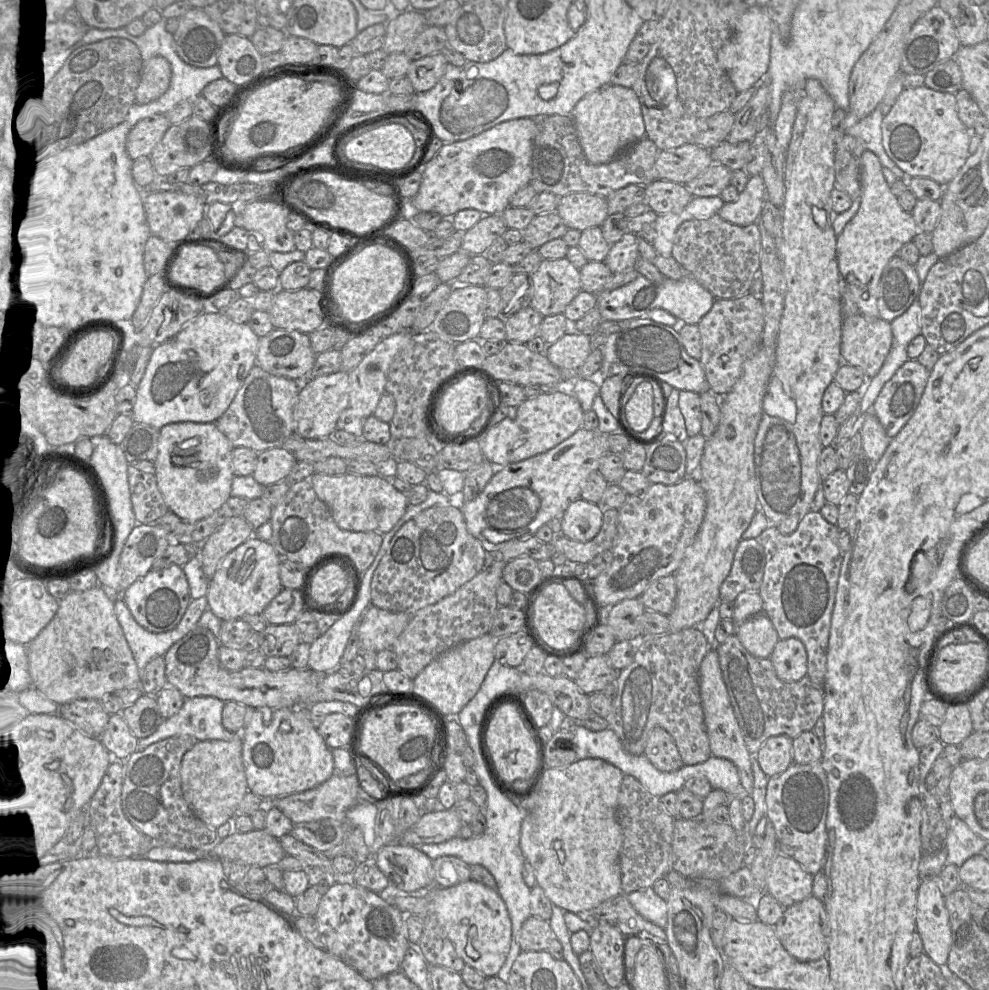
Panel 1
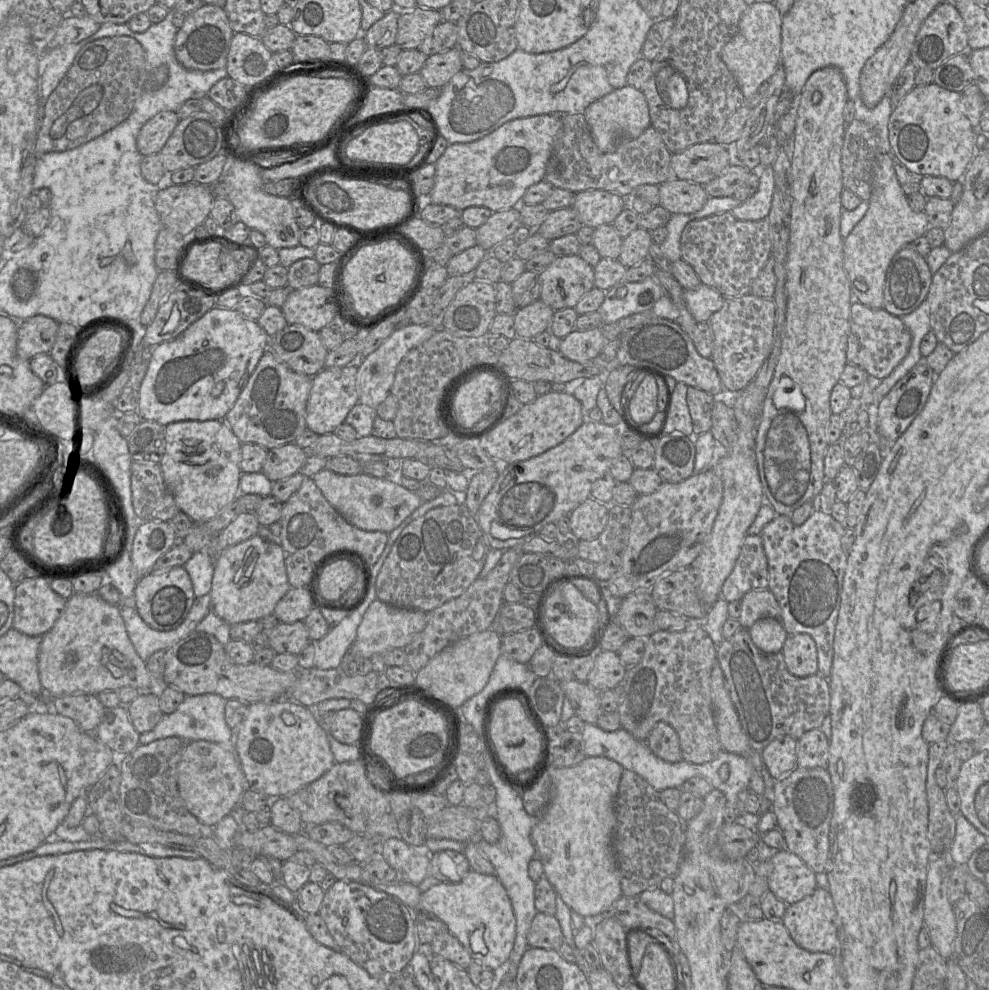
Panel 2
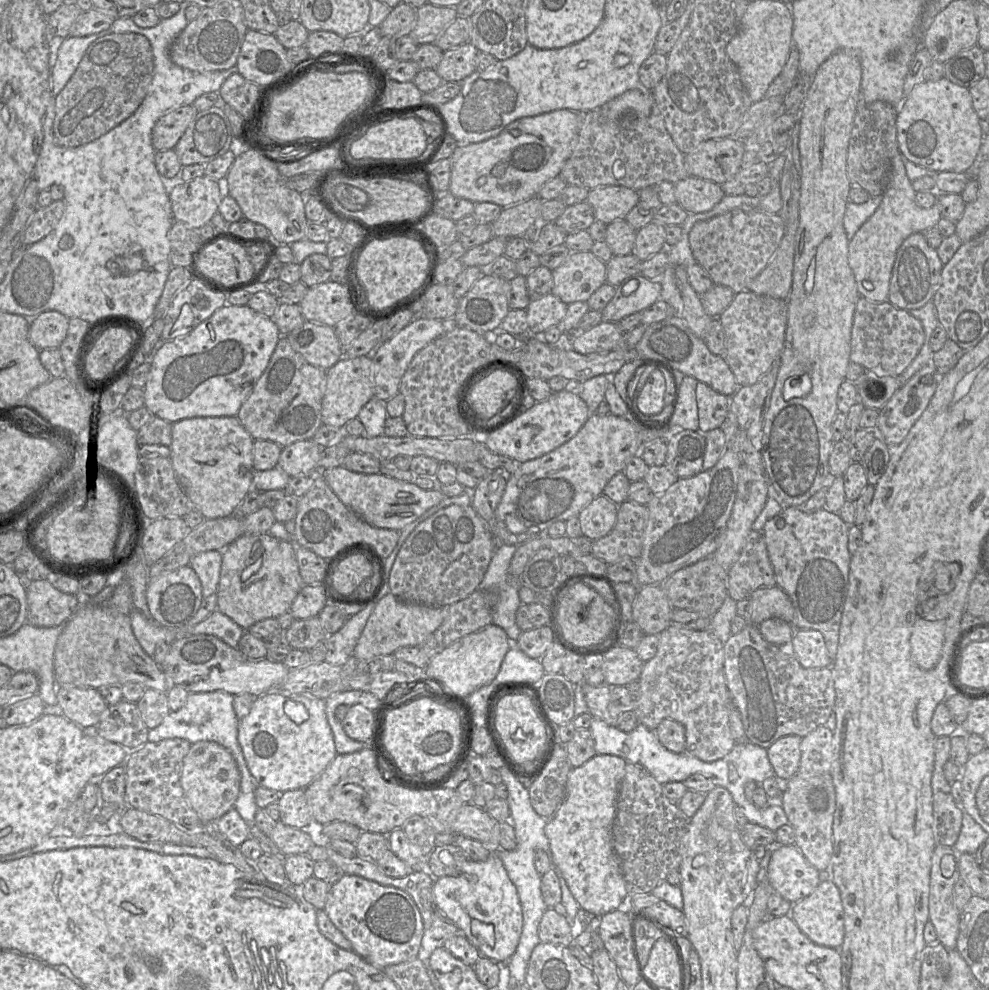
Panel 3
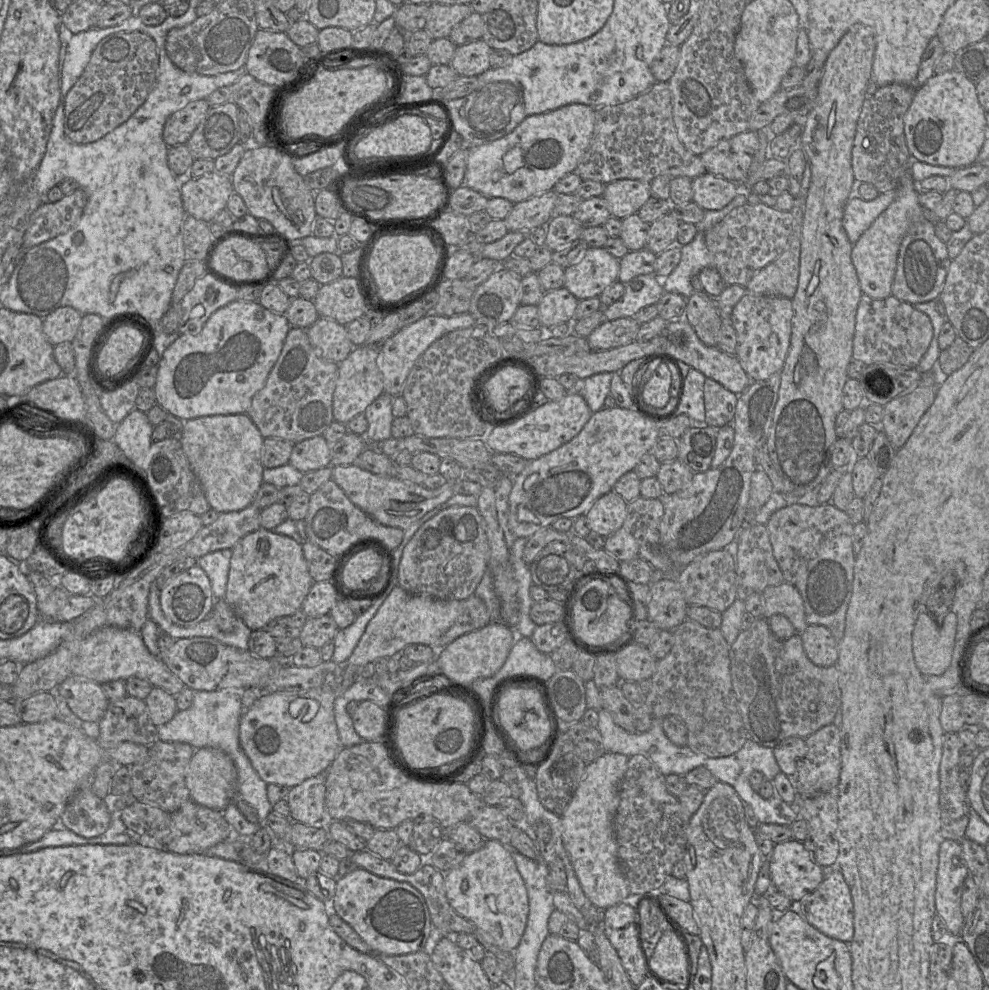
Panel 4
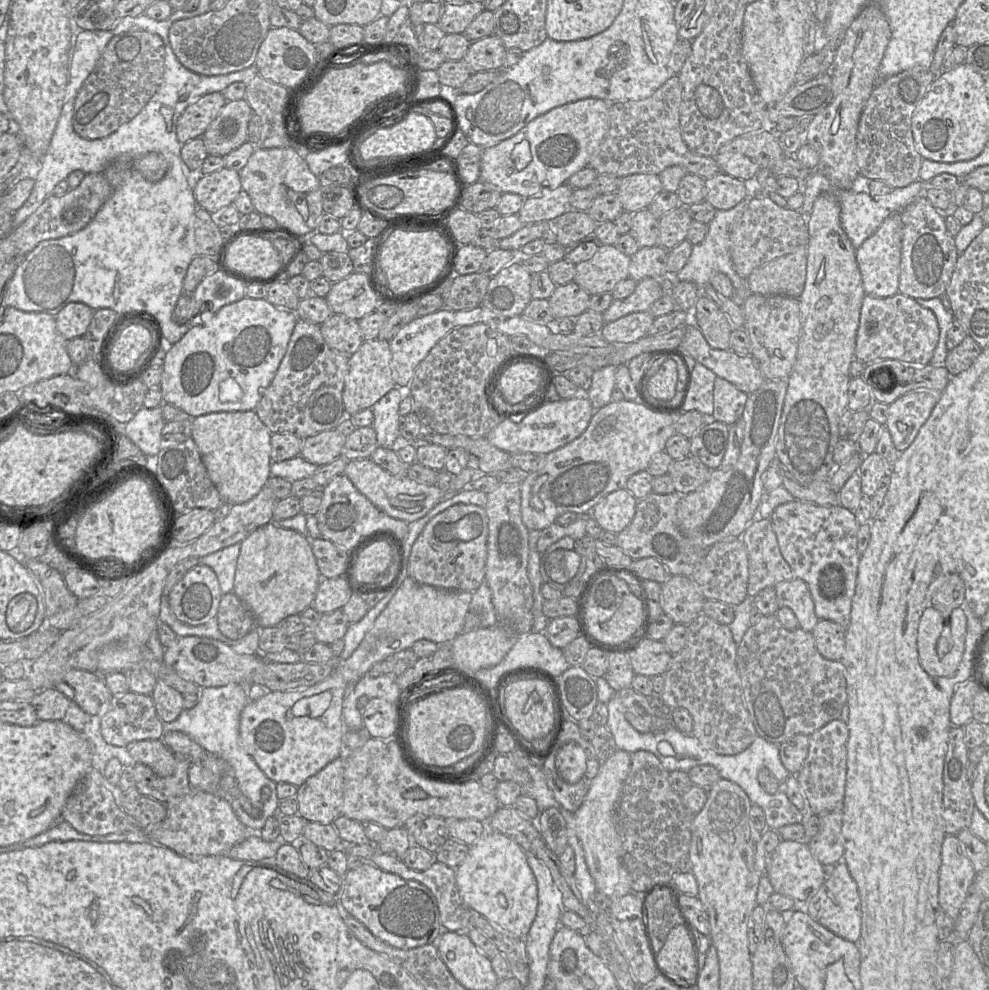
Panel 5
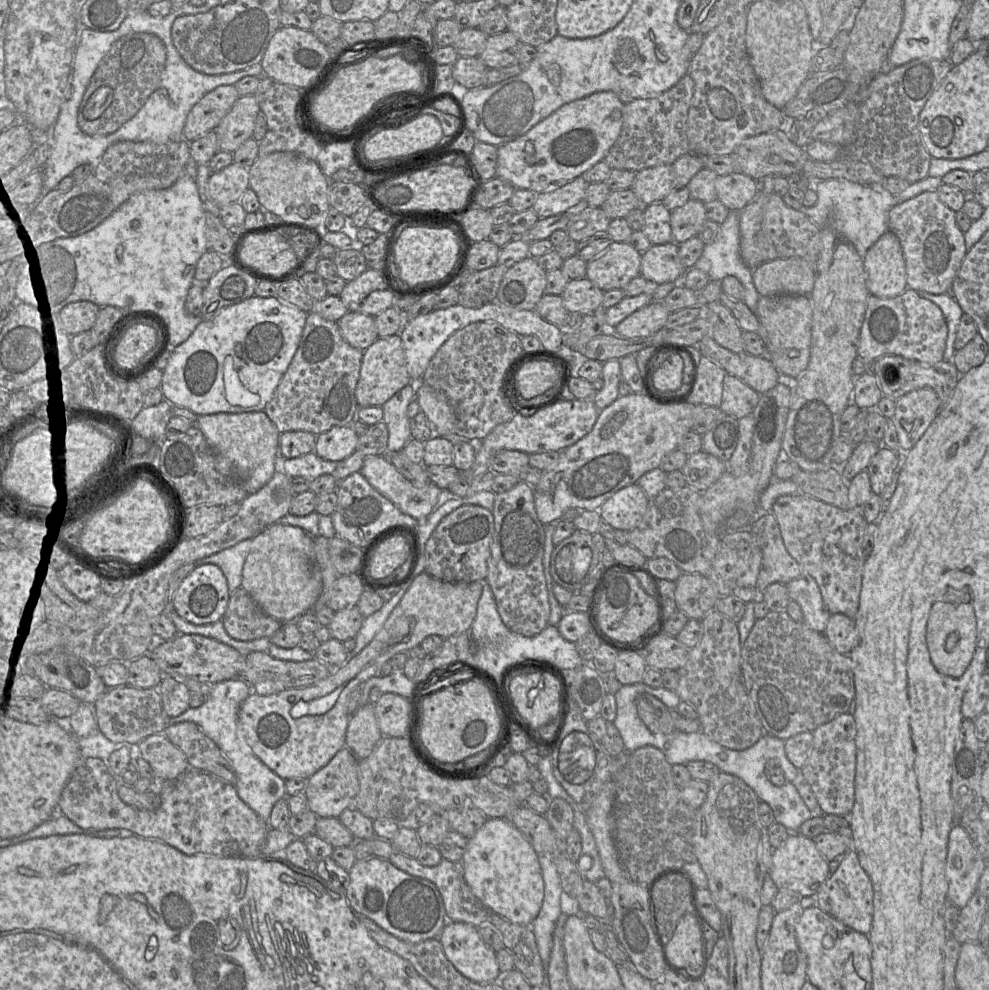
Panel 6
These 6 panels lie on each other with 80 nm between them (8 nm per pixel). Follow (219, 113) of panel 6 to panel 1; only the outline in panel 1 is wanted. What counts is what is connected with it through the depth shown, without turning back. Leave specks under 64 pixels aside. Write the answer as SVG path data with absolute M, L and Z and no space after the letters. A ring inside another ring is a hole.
M157 114L138 121L126 138L126 151L132 160L150 156L154 147L170 127L165 114Z

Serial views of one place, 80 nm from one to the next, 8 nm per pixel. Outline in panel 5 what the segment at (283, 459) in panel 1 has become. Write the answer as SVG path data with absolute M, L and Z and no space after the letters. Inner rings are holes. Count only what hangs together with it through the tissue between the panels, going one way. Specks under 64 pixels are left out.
M335 429L309 436L303 441L300 455L312 464L324 466L341 456L346 437Z

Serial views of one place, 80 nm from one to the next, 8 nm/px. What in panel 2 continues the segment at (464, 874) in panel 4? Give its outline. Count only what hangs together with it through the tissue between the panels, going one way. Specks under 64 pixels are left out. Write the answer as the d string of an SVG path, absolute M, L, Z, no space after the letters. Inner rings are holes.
M470 870L457 883L439 882L422 893L418 910L444 922L473 961L494 971L508 960L516 937L516 918L510 898L495 874L485 875Z

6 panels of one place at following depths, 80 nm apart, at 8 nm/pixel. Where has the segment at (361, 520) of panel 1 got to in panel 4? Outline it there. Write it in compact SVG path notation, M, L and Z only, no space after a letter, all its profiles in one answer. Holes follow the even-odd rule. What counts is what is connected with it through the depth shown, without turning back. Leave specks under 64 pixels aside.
M355 464L334 466L332 480L344 491L358 508L379 523L407 529L425 514L456 495L451 483L437 489L428 489L422 485L395 477L386 477L371 473Z

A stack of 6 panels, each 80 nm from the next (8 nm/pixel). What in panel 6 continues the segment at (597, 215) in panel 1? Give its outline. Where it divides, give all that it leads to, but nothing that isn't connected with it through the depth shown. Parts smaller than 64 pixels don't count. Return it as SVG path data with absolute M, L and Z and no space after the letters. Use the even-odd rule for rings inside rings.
M660 165L636 172L630 189L643 205L661 202L675 187L675 175L671 166Z

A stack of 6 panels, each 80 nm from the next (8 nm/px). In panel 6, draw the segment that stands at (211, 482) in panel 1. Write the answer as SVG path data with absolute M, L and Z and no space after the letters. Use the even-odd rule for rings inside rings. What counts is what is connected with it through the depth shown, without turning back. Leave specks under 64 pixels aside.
M264 411L203 415L199 416L196 427L216 454L233 464L235 473L245 481L248 495L262 488L276 472L276 457L281 456L278 451L280 432Z

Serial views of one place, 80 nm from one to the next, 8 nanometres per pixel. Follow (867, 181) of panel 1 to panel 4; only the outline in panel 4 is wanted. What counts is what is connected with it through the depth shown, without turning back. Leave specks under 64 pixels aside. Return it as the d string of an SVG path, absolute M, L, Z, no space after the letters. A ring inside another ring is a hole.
M908 171L902 176L895 191L897 192L895 200L853 244L851 253L862 293L874 299L884 299L892 295L898 253L903 237L909 227L918 220L944 221L953 213L954 201L959 192L959 190L950 189L943 194L941 203L935 209L927 209L920 204L919 193L915 188L915 180L911 172Z

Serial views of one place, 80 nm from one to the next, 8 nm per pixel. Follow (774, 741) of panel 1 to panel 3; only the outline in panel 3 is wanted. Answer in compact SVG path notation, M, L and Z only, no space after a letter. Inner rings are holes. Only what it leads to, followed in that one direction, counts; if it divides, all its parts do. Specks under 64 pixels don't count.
M784 736L766 749L776 777L789 780L799 772L801 740L798 736Z

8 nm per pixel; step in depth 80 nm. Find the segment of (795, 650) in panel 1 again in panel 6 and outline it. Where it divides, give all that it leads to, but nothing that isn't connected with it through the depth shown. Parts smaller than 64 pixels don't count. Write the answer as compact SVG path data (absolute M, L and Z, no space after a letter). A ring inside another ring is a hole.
M832 614L823 634L841 654L849 654L859 640L855 620L845 614Z

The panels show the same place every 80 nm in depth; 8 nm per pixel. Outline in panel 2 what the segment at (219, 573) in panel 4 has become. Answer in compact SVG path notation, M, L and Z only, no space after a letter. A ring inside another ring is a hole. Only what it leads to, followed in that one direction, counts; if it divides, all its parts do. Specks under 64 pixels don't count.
M209 550L194 552L184 564L193 586L195 598L209 594L214 573L214 557Z

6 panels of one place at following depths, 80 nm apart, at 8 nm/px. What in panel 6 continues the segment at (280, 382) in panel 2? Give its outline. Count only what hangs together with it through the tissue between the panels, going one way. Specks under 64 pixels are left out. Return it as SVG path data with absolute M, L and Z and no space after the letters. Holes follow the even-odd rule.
M309 312L294 357L272 399L265 406L264 413L280 433L305 431L317 436L334 426L346 426L355 416L357 417L359 409L355 389L359 379L362 356L363 350L352 347L344 340L337 322L326 320L316 313Z

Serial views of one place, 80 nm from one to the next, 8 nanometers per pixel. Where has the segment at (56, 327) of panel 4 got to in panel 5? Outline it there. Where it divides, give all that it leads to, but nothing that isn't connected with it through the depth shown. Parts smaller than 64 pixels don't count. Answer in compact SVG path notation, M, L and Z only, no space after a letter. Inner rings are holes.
M68 303L55 315L58 332L67 341L83 337L91 323L94 311L84 303Z

